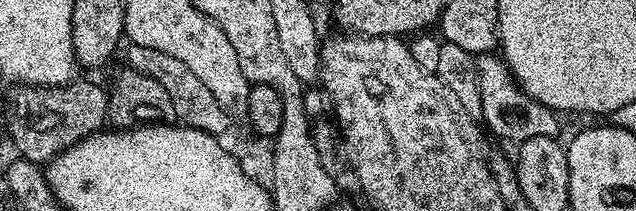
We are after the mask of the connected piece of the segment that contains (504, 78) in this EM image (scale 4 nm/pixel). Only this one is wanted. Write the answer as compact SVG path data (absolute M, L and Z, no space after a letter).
M481 54L476 61L478 73L480 99L482 99L481 120L485 128L506 141L522 144L528 139L538 137L559 136L559 116L555 110L532 100L521 88L510 73L510 68L499 56L495 54Z

